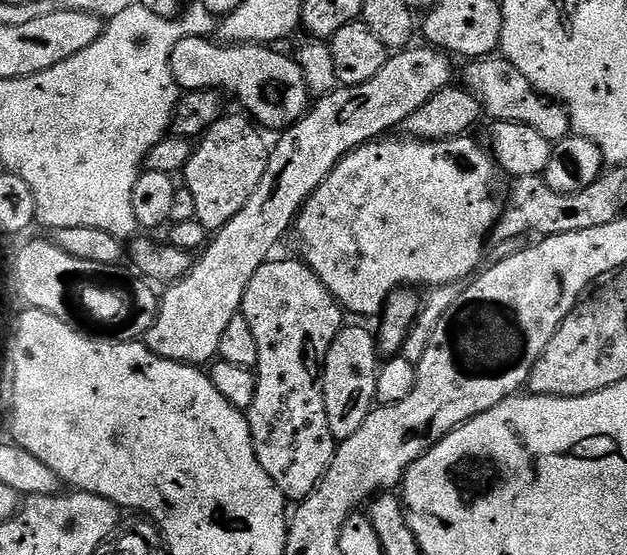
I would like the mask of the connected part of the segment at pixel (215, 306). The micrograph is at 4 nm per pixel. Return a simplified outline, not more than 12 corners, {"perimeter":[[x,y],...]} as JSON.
{"perimeter":[[391,53],[281,131],[248,204],[165,287],[144,345],[218,358],[252,276],[339,160],[451,85]]}

